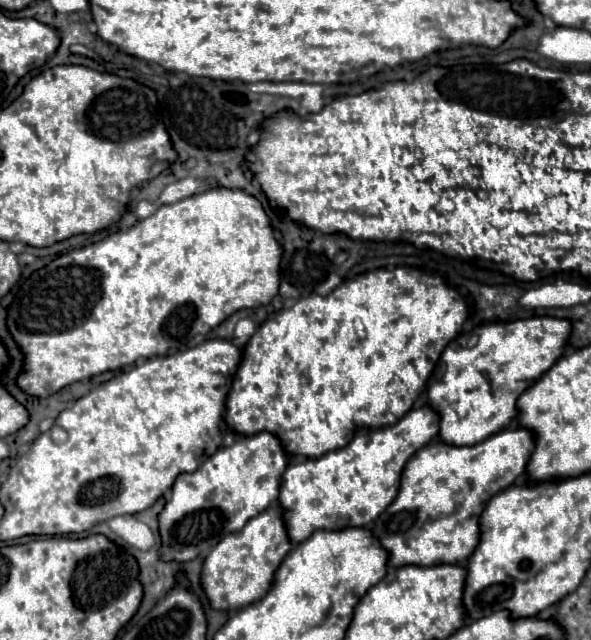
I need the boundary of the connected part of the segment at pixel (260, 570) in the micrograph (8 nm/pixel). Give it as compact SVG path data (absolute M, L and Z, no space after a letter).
M278 506L268 508L266 512L248 520L242 530L232 532L220 540L206 556L200 574L200 584L208 596L210 608L236 610L260 600L268 592L268 586L272 586L272 574L288 554L290 544L292 542L288 540L288 532L284 528L282 510Z

